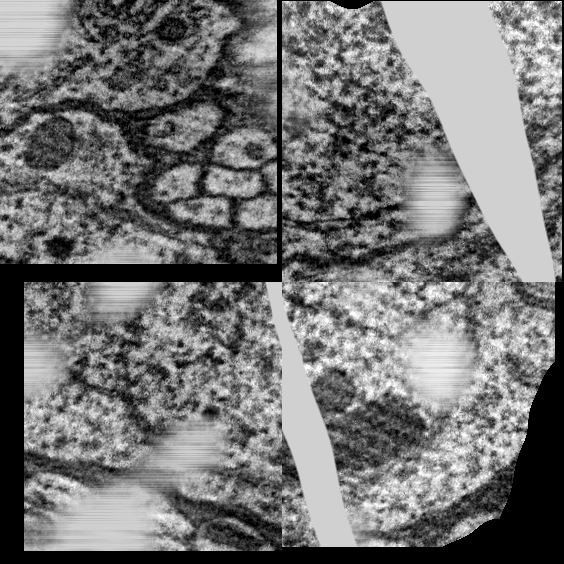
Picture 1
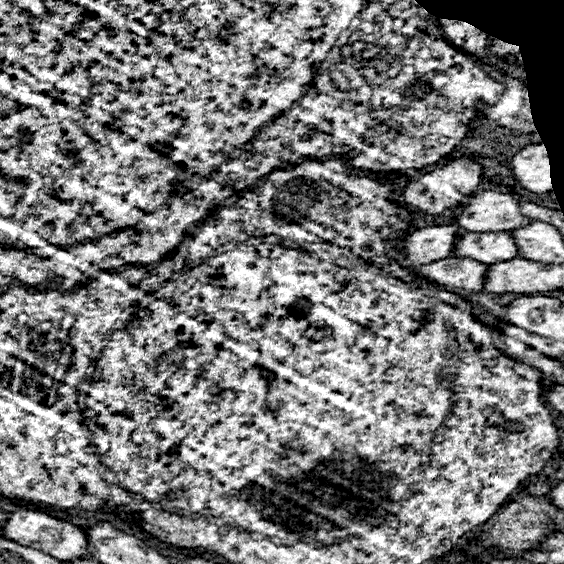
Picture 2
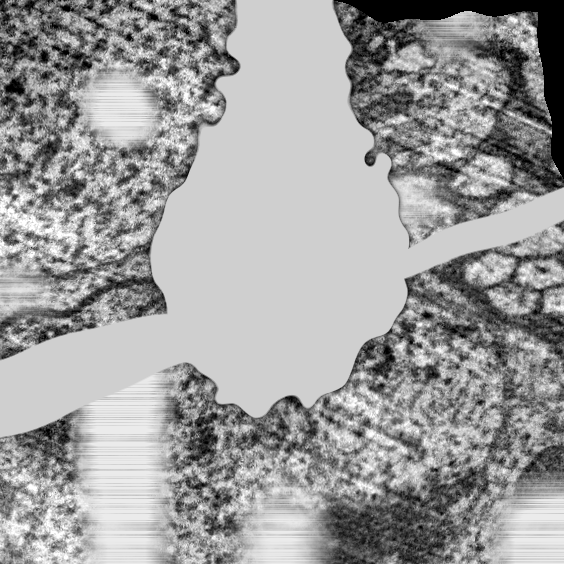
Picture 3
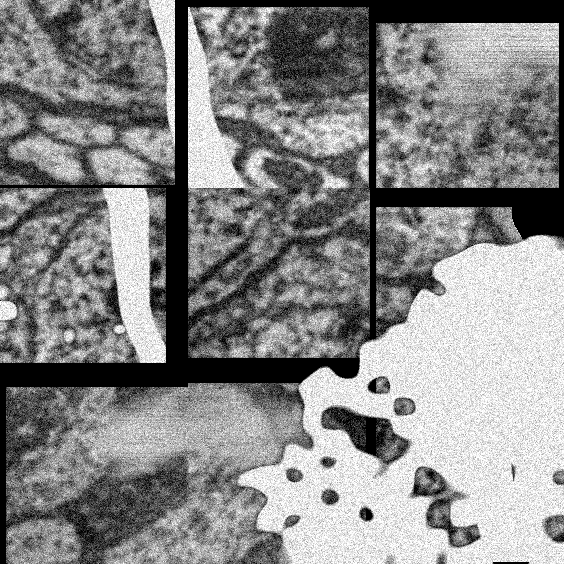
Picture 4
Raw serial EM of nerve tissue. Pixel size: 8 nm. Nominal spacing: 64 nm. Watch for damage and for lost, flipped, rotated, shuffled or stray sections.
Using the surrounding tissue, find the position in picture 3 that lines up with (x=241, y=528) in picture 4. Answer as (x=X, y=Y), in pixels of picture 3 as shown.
(x=460, y=450)

